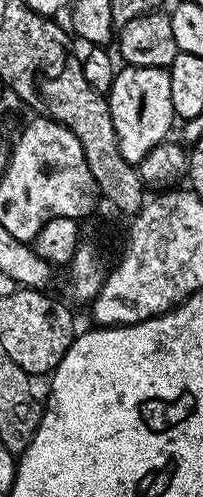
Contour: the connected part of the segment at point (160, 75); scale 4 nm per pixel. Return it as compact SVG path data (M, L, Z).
M124 65L112 80L106 96L122 159L126 159L131 165L139 166L140 161L146 159L152 148L166 141L169 136L167 133L172 129L174 114L170 103L168 69Z

